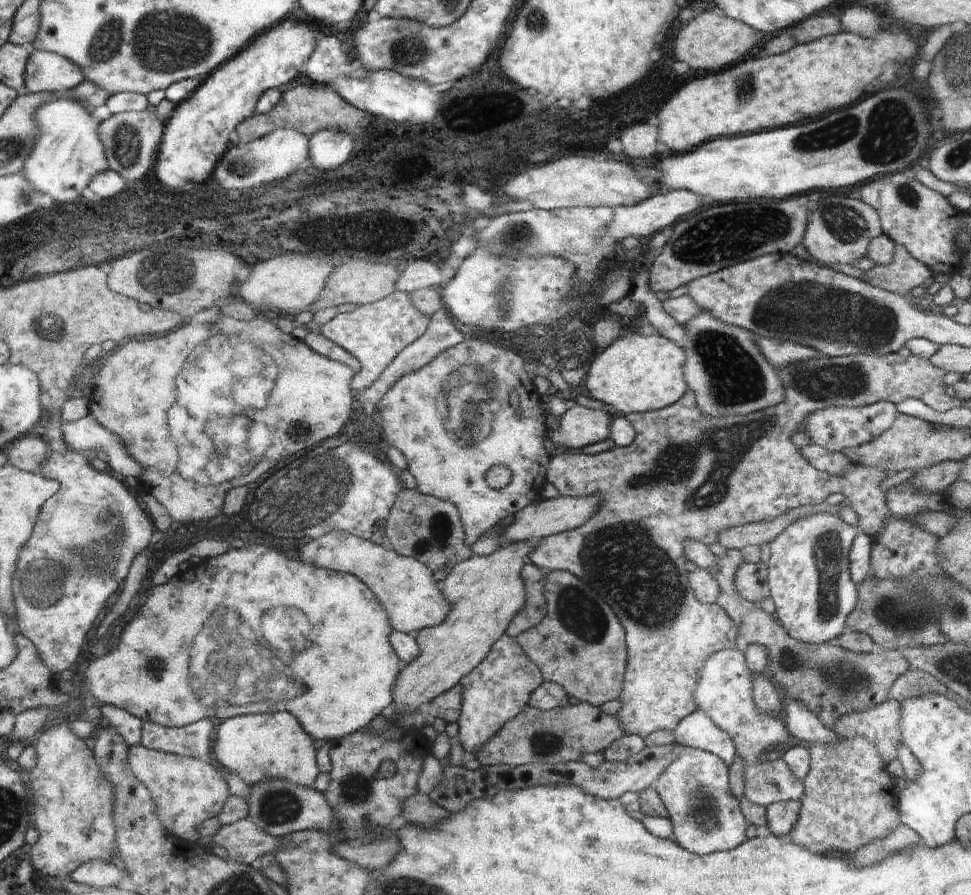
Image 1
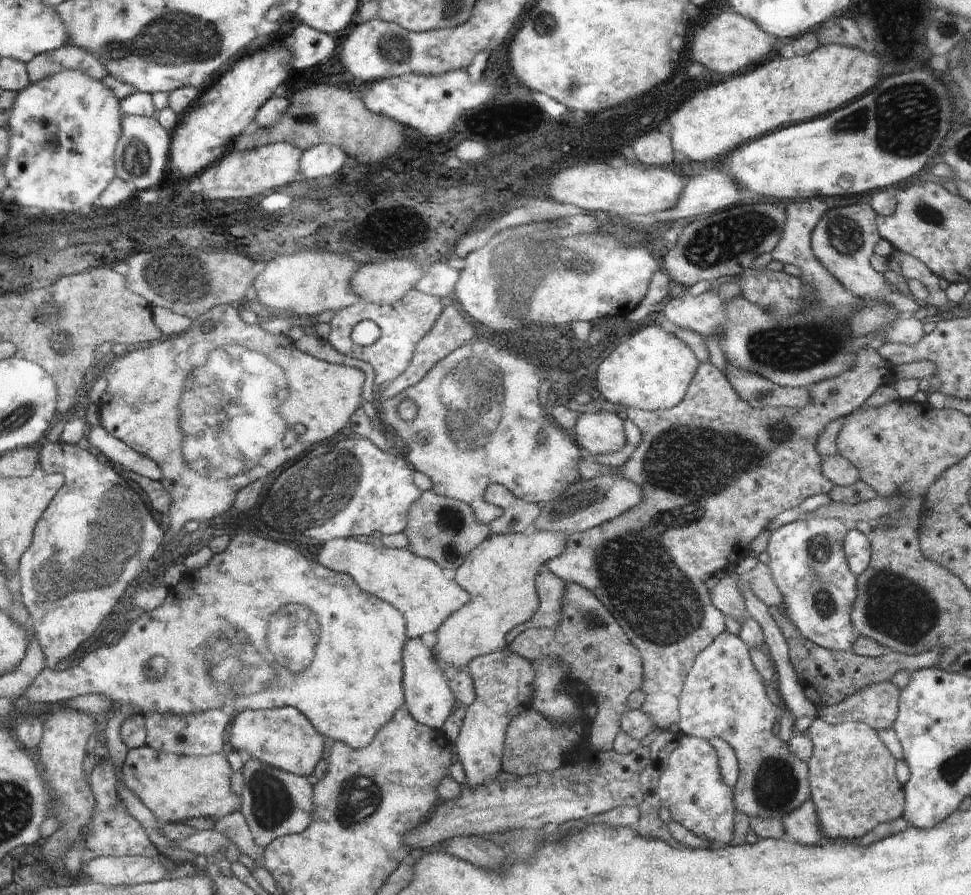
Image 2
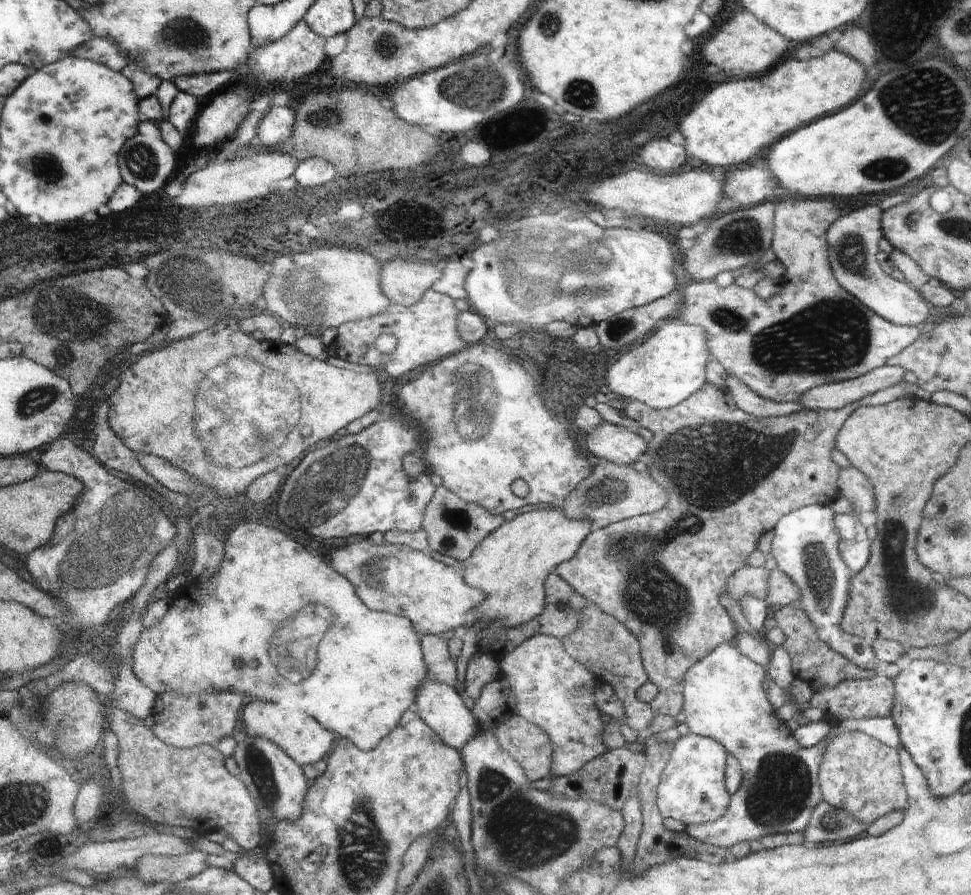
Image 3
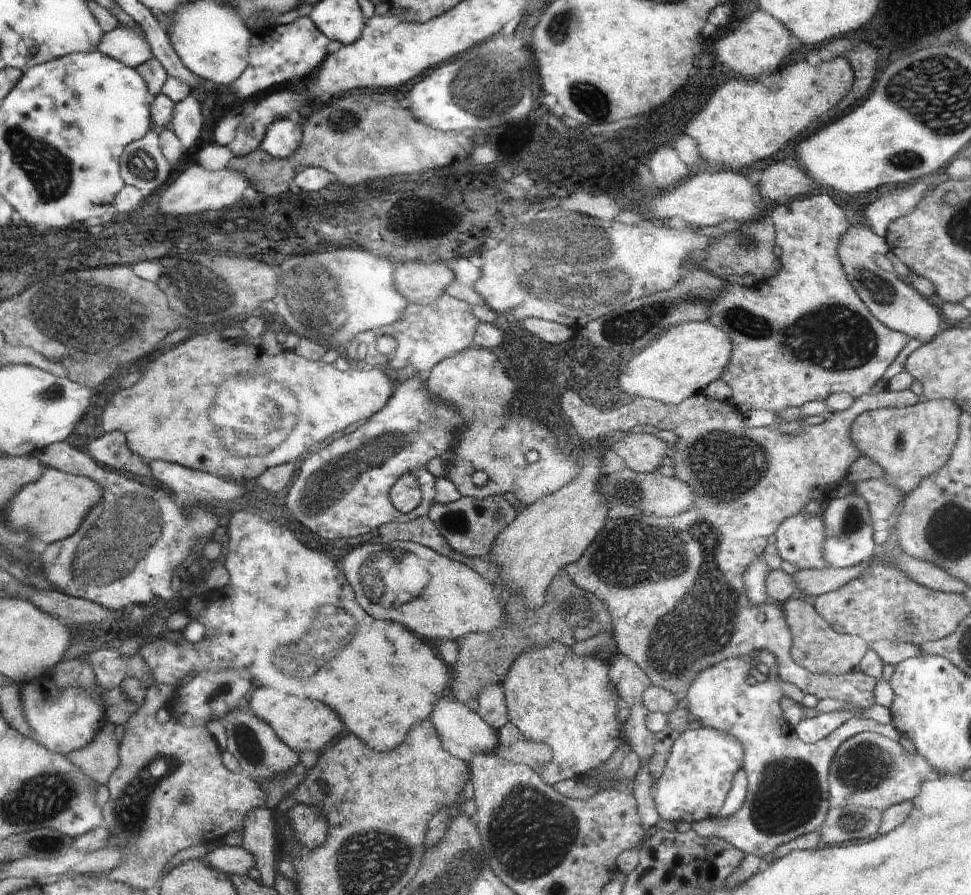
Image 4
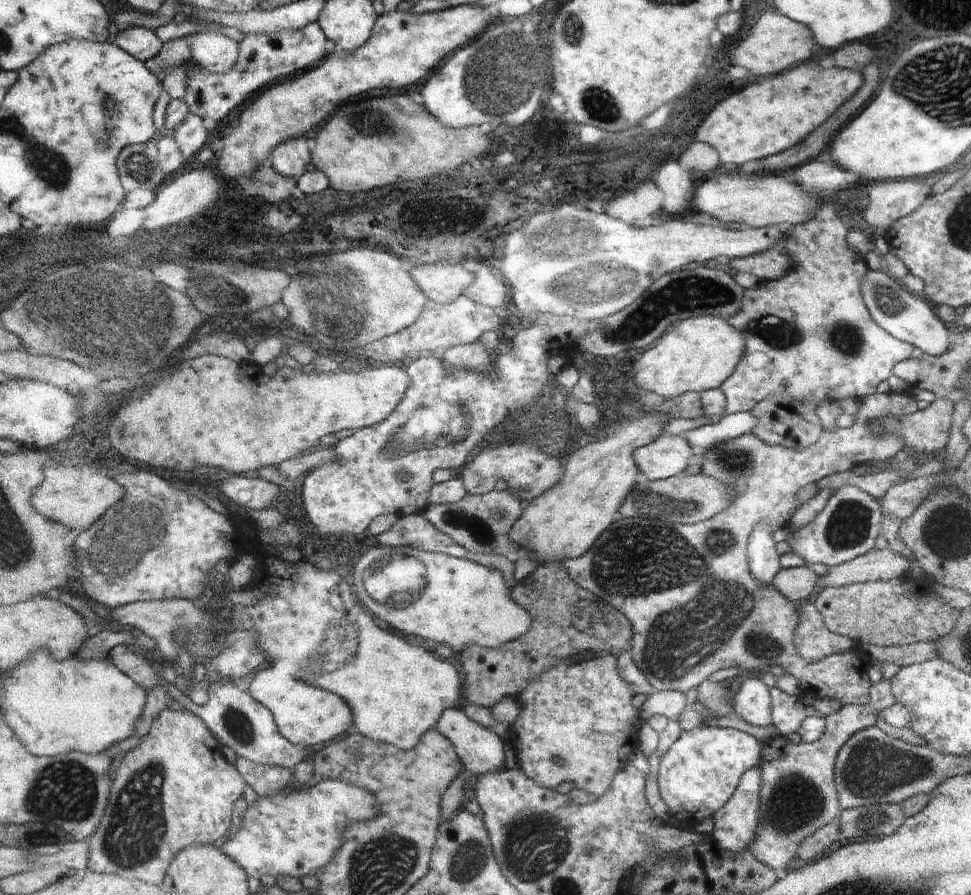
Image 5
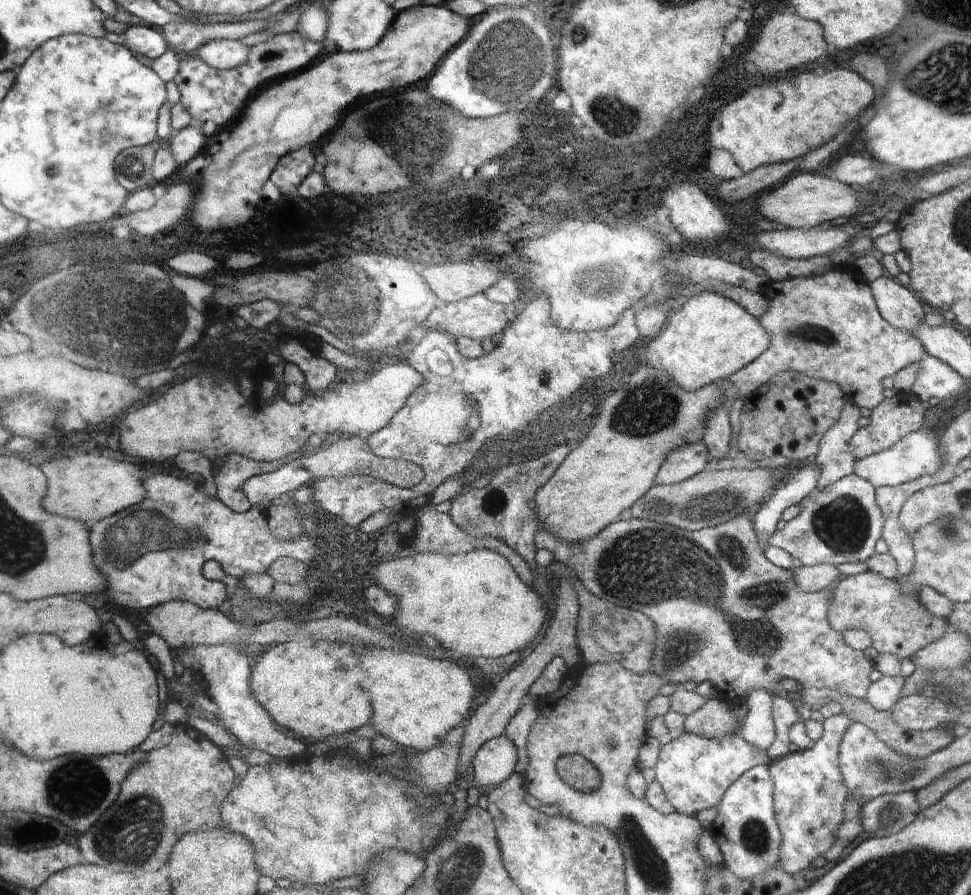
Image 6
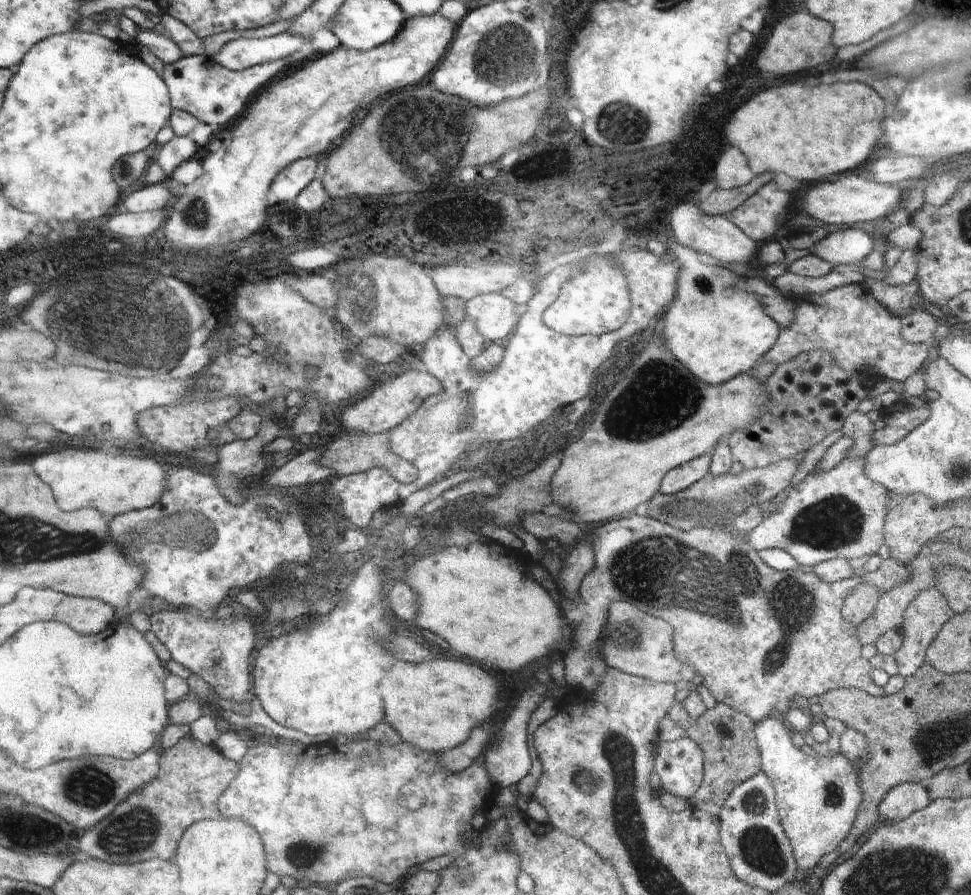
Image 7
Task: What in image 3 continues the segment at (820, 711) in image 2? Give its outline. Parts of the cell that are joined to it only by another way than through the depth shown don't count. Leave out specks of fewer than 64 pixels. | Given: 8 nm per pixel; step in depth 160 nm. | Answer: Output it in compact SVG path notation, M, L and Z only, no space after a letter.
M880 673L871 679L846 679L831 689L814 689L808 704L820 708L826 714L832 714L840 722L852 718L890 717L895 693L896 684Z

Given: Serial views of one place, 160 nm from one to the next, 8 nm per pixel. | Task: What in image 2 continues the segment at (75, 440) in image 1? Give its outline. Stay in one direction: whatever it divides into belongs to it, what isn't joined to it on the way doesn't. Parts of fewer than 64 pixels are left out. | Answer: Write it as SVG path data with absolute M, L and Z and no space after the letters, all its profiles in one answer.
M102 425L96 428L90 426L89 442L95 448L103 452L116 466L123 466L124 471L132 471L151 478L155 481L162 480L162 467L140 452L134 452L121 438L115 437Z

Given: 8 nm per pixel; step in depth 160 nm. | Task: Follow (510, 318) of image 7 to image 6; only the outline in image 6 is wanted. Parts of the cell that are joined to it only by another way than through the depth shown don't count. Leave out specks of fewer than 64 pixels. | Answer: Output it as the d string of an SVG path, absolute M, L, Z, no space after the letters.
M476 294L472 298L464 298L462 302L446 304L434 310L434 314L430 314L430 322L426 322L426 328L446 330L456 338L468 336L482 340L502 332L506 324L508 318L504 314L504 306Z

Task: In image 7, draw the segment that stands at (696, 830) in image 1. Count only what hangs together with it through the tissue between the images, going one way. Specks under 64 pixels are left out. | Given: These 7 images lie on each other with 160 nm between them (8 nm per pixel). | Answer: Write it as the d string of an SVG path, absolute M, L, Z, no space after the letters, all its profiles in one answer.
M686 735L675 741L661 741L658 750L657 769L654 772L660 776L663 790L688 800L704 780L704 751Z

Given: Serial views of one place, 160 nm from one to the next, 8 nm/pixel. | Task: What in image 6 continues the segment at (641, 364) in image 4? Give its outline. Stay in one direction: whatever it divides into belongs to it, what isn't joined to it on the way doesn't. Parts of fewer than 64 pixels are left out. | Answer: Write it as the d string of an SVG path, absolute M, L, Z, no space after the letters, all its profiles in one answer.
M702 291L667 314L662 334L648 346L648 362L674 374L678 386L695 391L740 372L769 348L769 342L768 331L745 308L725 296Z

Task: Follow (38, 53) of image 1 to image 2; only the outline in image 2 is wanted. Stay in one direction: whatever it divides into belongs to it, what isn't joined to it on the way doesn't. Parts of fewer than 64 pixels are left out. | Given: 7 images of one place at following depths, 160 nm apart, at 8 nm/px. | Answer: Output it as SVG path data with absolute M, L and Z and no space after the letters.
M64 45L52 52L42 53L27 65L33 83L56 76L63 70L85 71L95 79L102 80L109 75L109 72L99 58L100 56L86 49L74 45Z

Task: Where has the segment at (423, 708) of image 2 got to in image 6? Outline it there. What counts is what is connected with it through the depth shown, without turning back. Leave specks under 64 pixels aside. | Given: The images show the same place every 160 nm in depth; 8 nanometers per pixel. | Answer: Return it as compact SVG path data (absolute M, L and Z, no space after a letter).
M505 734L487 740L472 762L475 786L493 788L516 772L517 748Z

